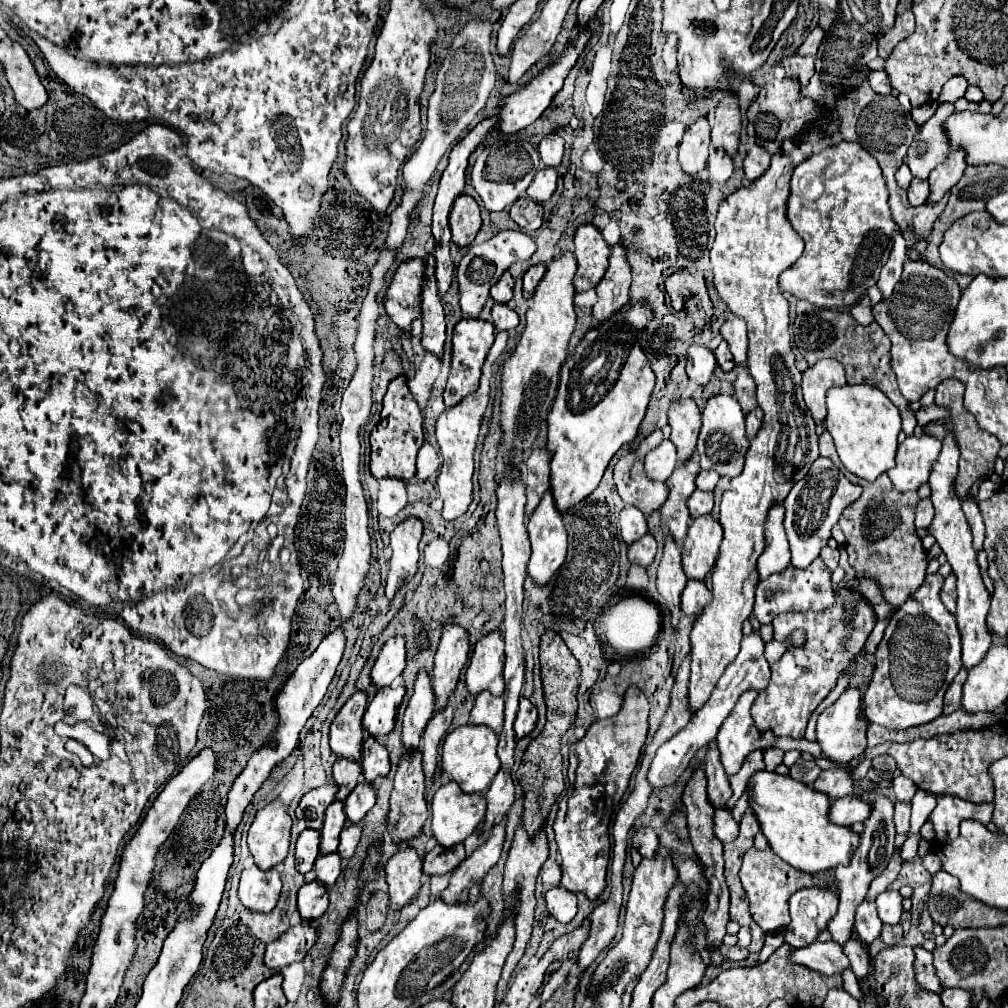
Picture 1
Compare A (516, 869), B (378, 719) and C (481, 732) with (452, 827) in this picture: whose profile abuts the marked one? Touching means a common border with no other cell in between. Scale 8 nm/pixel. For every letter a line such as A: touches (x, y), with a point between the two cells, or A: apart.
A: apart
B: apart
C: touches (463, 790)

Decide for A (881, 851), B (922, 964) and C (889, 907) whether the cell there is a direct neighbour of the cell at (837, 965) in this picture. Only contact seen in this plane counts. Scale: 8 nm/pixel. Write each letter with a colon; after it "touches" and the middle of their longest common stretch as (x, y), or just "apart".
A: touches (837, 943)
B: apart
C: apart

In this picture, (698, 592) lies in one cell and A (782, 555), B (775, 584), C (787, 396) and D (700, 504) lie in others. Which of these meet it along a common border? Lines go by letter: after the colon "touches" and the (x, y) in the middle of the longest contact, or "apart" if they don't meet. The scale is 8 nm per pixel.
A: apart
B: apart
C: touches (706, 605)
D: apart

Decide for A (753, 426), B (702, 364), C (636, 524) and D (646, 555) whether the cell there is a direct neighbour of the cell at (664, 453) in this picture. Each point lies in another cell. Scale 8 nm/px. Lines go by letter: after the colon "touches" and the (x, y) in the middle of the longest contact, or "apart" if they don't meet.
A: apart
B: apart
C: apart
D: apart

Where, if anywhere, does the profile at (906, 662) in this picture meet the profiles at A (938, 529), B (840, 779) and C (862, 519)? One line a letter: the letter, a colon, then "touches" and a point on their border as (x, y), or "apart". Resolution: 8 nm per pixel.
A: touches (960, 638)
B: apart
C: touches (912, 593)

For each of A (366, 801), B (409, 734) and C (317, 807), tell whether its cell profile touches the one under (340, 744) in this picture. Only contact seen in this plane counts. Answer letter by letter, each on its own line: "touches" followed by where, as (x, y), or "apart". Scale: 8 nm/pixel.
A: apart
B: apart
C: apart

